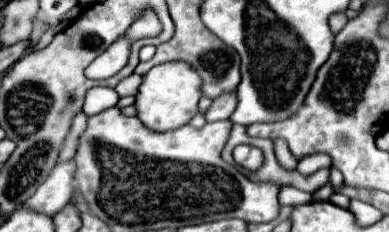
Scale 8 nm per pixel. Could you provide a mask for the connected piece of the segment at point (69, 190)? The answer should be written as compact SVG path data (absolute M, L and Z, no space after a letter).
M74 160L58 162L54 172L50 172L50 176L46 178L46 182L38 186L36 194L30 200L26 200L26 208L34 208L36 212L48 216L60 212L72 200L72 194L76 190L74 172L76 172Z

